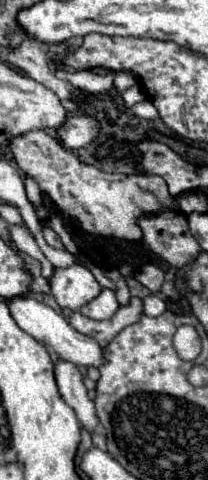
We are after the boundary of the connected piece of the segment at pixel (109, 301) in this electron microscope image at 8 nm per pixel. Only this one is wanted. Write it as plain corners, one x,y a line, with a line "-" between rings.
104,288
100,296
96,296
92,302
88,302
80,308
80,314
84,314
86,318
92,318
92,320
108,320
116,314
118,308
120,308
120,304
116,300
116,294
112,290

